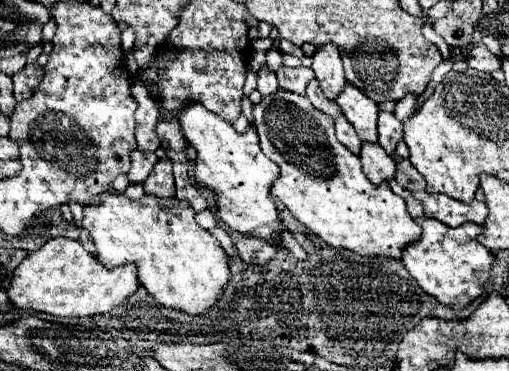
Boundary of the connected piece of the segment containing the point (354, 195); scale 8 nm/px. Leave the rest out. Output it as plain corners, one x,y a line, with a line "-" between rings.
282,89
272,97
262,97
262,101
254,105
252,113
264,155
268,155
280,167
280,177
272,185
272,195
280,199
302,225
322,237
330,247
348,249
362,257
400,259
402,251
414,241
418,241
422,229
410,217
404,199
392,193
388,183
372,185
368,181
368,177
362,173
360,159
336,139
332,117
314,109
306,97

